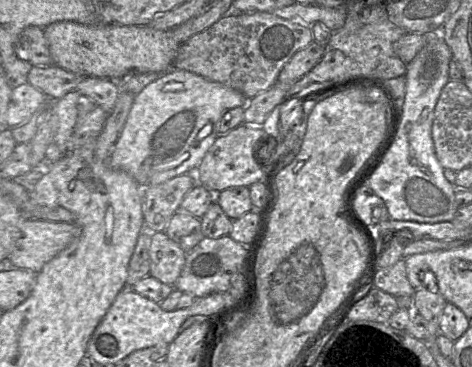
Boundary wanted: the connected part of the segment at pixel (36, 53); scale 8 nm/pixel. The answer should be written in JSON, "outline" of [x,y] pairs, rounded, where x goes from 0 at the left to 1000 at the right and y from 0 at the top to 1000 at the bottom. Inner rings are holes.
{"outline":[[[76,71],[53,76],[34,123],[36,153],[61,169],[68,180],[106,180],[114,174],[91,82],[93,76]]]}

